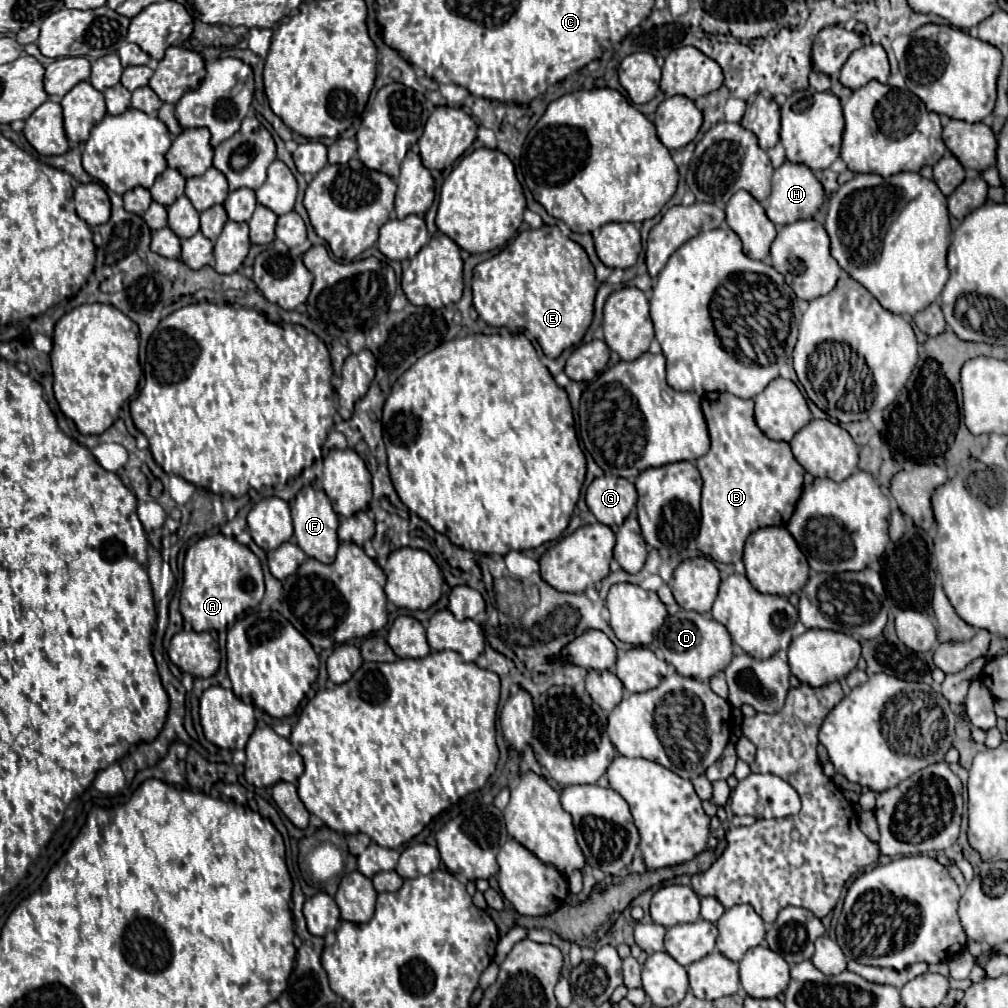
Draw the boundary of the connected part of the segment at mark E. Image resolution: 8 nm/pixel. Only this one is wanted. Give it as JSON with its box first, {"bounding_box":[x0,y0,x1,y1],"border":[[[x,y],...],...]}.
{"bounding_box":[472,225,598,359],"border":[[[550,225],[522,231],[498,255],[478,263],[474,267],[474,279],[472,279],[474,309],[478,311],[478,315],[488,325],[507,326],[512,332],[523,330],[528,338],[536,339],[542,351],[552,359],[556,359],[564,349],[574,347],[582,341],[586,329],[592,323],[596,287],[598,287],[598,281],[594,277],[594,267],[586,251],[576,241],[562,235],[558,227],[550,227]]]}

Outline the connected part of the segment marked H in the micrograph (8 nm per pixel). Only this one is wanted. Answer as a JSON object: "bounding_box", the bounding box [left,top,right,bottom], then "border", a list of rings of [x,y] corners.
{"bounding_box":[764,161,826,225],"border":[[[784,161],[772,177],[772,193],[770,197],[764,201],[764,209],[766,215],[772,223],[776,225],[786,225],[786,223],[794,223],[798,219],[810,219],[816,215],[818,207],[824,203],[826,193],[822,183],[816,179],[816,175],[812,173],[810,167],[802,165],[802,163],[792,163],[792,161]]]}

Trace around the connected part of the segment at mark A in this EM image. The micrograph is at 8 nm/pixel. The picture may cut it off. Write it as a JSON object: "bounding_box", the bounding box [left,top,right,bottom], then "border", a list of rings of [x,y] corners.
{"bounding_box":[180,533,264,631],"border":[[[222,533],[204,537],[186,551],[180,613],[194,631],[230,629],[240,613],[256,607],[264,595],[264,575],[258,557],[236,539]]]}

